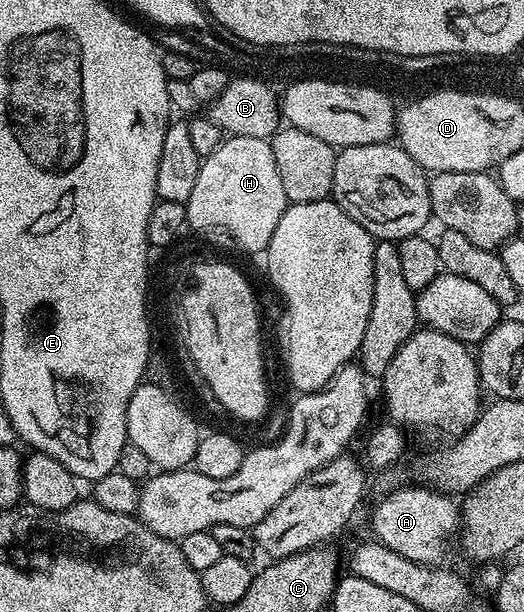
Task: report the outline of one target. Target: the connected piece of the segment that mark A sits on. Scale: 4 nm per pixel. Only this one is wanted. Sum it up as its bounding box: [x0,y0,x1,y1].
[372,485,463,567]

